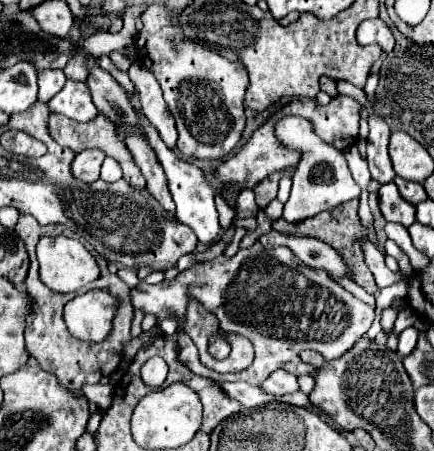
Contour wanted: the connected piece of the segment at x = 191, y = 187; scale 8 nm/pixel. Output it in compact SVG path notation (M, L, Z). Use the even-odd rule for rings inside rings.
M135 103L135 111L137 111L137 115L139 115L137 129L143 133L145 141L147 141L149 147L155 151L155 155L157 155L157 159L159 159L159 163L161 163L165 175L167 175L169 191L171 191L173 201L175 201L175 205L177 205L177 213L175 213L177 221L183 223L183 225L187 225L187 227L191 227L193 233L197 235L197 239L199 239L203 245L213 243L215 237L217 237L217 233L219 233L219 229L221 229L221 225L219 225L219 221L217 221L217 209L215 209L215 203L213 203L215 191L213 191L209 179L205 177L205 173L203 173L197 165L187 163L185 159L177 157L175 151L169 149L169 147L161 141L157 129L145 119L145 115L143 115L143 111L141 111L141 107L139 107L137 103Z

